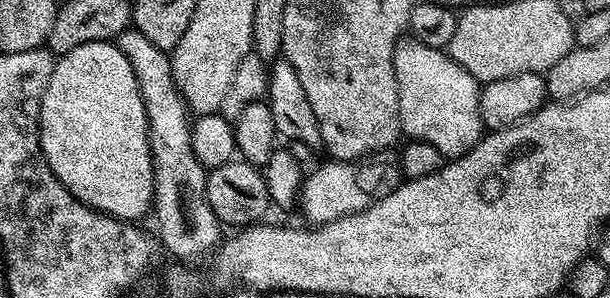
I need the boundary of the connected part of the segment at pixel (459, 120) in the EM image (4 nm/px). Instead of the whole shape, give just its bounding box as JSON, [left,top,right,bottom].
[394,38,484,158]

